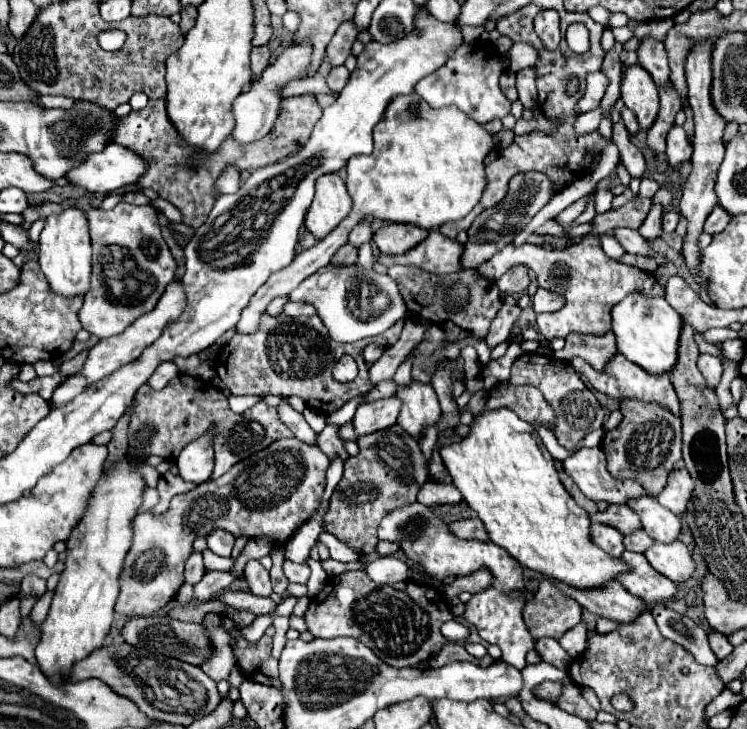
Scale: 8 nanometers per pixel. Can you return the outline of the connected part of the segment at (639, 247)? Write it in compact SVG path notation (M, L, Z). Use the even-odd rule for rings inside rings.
M615 228L615 238L617 238L617 242L621 242L621 246L623 246L627 252L631 252L631 254L643 254L643 256L655 256L657 262L659 262L659 266L667 264L667 258L661 256L659 252L651 250L649 244L641 238L639 232L629 230L629 228Z

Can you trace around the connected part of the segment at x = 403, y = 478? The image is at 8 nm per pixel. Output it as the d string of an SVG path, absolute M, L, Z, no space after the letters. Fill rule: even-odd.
M399 424L361 436L357 444L361 452L359 456L345 460L343 478L335 486L329 510L323 516L323 528L347 544L355 554L365 558L375 552L375 544L379 540L377 526L381 518L401 504L415 502L419 488L429 476L419 442L411 434L405 434Z

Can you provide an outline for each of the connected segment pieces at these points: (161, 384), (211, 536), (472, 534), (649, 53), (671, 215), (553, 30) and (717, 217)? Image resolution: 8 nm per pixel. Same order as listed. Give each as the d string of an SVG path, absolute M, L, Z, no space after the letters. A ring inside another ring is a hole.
M161 362L157 366L157 370L153 372L153 376L149 378L149 386L153 386L155 390L161 390L167 386L169 380L173 380L179 374L179 368L175 366L175 362Z
M215 528L215 530L211 530L211 532L205 536L205 540L207 540L209 550L213 550L215 554L219 554L219 556L231 556L231 548L233 548L235 536L229 534L227 530Z
M475 518L475 520L459 520L459 522L451 522L449 524L453 534L457 534L459 538L475 538L475 540L489 540L489 534L485 530L485 524Z
M645 36L637 48L637 58L639 64L653 76L657 86L661 86L661 82L669 82L669 66L663 42L655 40L653 36Z
M673 210L665 212L665 214L663 214L663 218L661 218L663 232L667 232L667 234L675 232L675 226L677 226L677 222L679 222L679 214L677 214L677 212L673 212Z
M541 10L535 16L535 32L541 38L547 50L557 50L561 34L559 34L559 14L555 10Z
M715 206L713 212L705 220L703 232L707 232L709 236L715 236L721 230L725 230L725 226L729 224L729 220L731 220L731 214L725 214L725 210L721 210L721 206Z

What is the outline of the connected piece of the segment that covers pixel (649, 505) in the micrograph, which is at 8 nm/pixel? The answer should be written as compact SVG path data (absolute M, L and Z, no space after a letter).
M639 496L631 498L627 506L641 518L641 528L659 542L671 542L679 536L681 520L671 510L663 508L655 498Z

